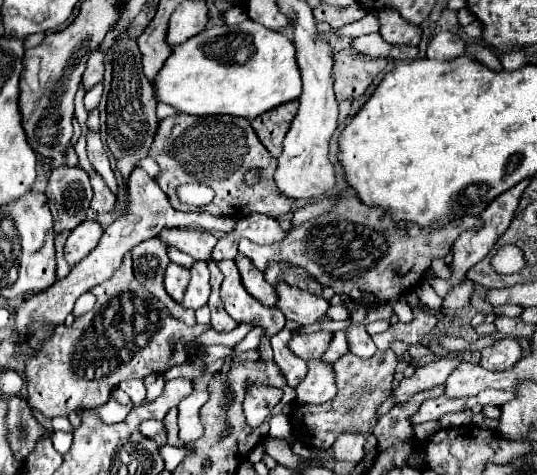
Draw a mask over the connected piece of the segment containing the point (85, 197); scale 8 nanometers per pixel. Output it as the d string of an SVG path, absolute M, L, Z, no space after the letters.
M55 167L45 195L55 219L55 233L77 227L93 199L89 175L81 167Z

